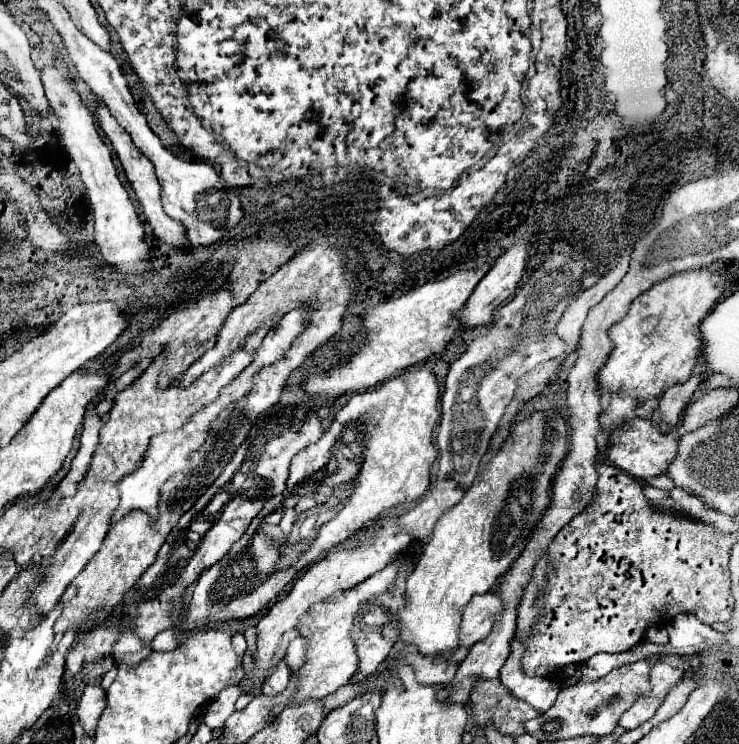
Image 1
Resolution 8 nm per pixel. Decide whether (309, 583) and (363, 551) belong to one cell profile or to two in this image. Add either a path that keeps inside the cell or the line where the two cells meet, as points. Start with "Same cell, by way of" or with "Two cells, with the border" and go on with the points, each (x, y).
Same cell, by way of (316, 581)

